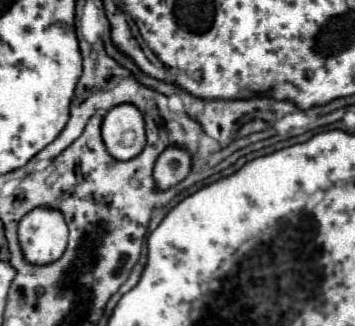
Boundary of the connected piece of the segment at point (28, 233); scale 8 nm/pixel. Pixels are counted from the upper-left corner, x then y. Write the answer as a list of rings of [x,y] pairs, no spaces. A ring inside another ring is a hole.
[[[38,206],[18,224],[18,240],[30,264],[50,264],[62,256],[68,240],[68,226],[58,208]]]

